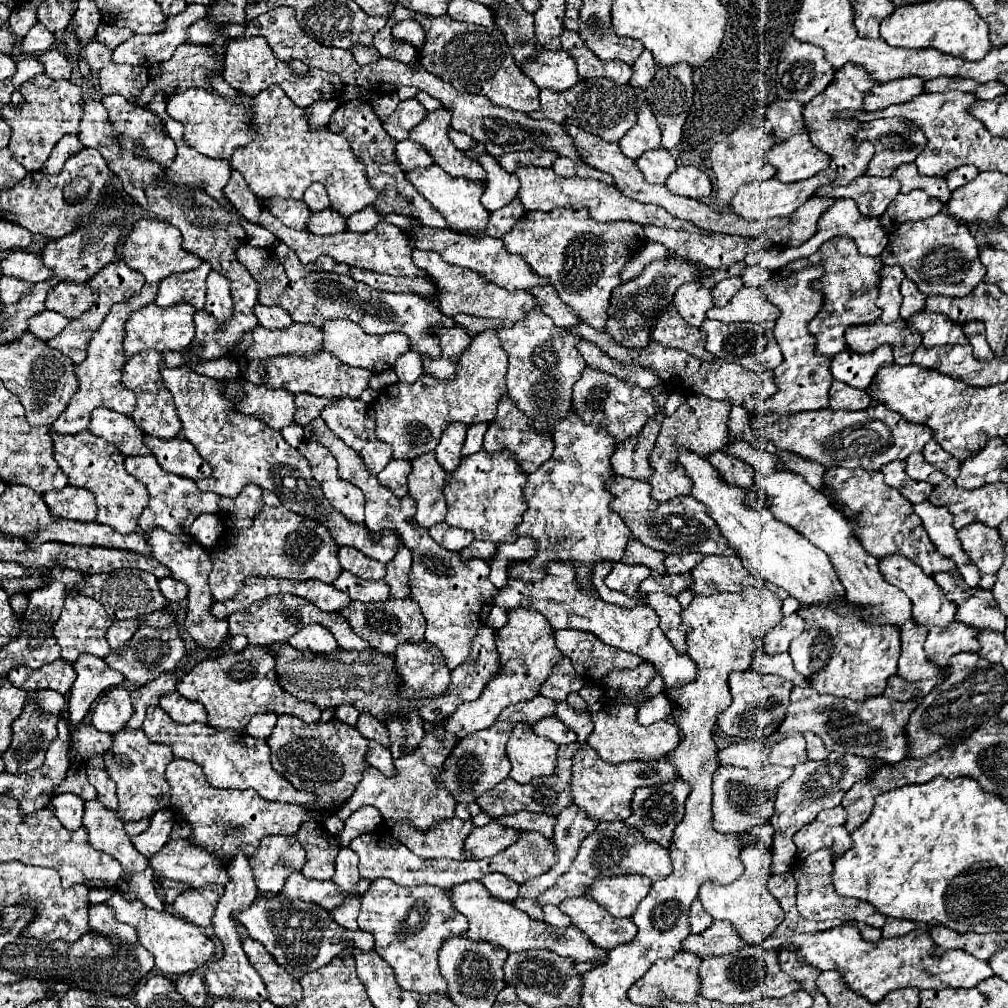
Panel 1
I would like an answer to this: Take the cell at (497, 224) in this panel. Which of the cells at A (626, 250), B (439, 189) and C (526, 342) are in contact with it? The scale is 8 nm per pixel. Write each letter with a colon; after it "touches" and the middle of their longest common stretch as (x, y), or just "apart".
A: touches (514, 226)
B: touches (485, 227)
C: apart

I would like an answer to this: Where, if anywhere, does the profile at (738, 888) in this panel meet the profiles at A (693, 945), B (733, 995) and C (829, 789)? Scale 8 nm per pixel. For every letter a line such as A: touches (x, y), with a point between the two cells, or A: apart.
A: touches (733, 928)
B: touches (752, 944)
C: touches (772, 861)

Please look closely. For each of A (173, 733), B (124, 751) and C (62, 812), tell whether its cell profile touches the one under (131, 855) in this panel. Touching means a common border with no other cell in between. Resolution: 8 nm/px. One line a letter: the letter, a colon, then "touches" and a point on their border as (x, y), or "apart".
A: apart
B: touches (119, 818)
C: touches (84, 812)

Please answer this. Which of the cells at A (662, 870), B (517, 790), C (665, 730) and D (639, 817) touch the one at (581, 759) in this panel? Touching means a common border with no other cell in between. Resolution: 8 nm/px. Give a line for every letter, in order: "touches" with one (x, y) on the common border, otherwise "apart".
A: touches (612, 821)
B: touches (571, 774)
C: touches (621, 762)
D: touches (646, 786)

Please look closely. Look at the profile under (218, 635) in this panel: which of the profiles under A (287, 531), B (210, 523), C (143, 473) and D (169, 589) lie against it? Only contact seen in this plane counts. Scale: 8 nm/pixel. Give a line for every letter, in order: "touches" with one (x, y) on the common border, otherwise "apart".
A: touches (208, 575)
B: touches (198, 542)
C: touches (167, 530)
D: touches (181, 582)

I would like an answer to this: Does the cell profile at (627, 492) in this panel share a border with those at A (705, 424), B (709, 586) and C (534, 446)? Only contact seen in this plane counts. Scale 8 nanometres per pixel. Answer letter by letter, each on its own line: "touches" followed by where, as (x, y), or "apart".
A: touches (666, 500)
B: touches (718, 555)
C: apart

